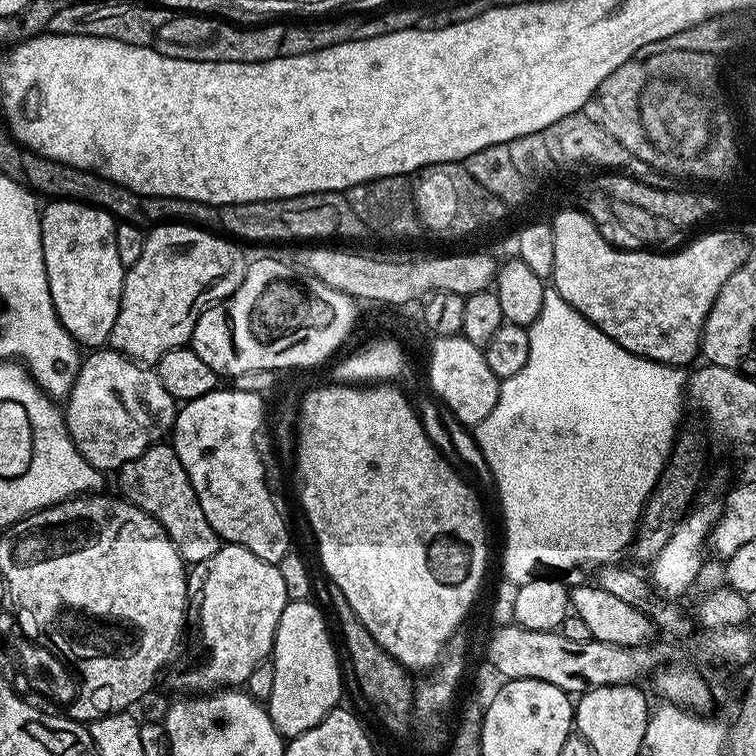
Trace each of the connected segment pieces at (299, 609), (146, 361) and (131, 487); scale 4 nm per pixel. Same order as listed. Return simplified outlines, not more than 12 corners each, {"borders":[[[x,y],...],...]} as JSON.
{"borders":[[[289,600],[270,657],[268,716],[285,738],[340,700],[320,608]],[[160,222],[125,271],[112,351],[154,366],[242,286],[240,244]],[[171,443],[118,469],[119,495],[160,523],[185,565],[221,538]]]}

